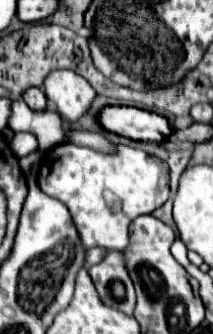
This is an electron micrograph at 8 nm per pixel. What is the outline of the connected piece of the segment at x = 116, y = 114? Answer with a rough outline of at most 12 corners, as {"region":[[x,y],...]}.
{"region":[[104,106],[108,132],[142,142],[172,134],[166,118],[134,106]]}

